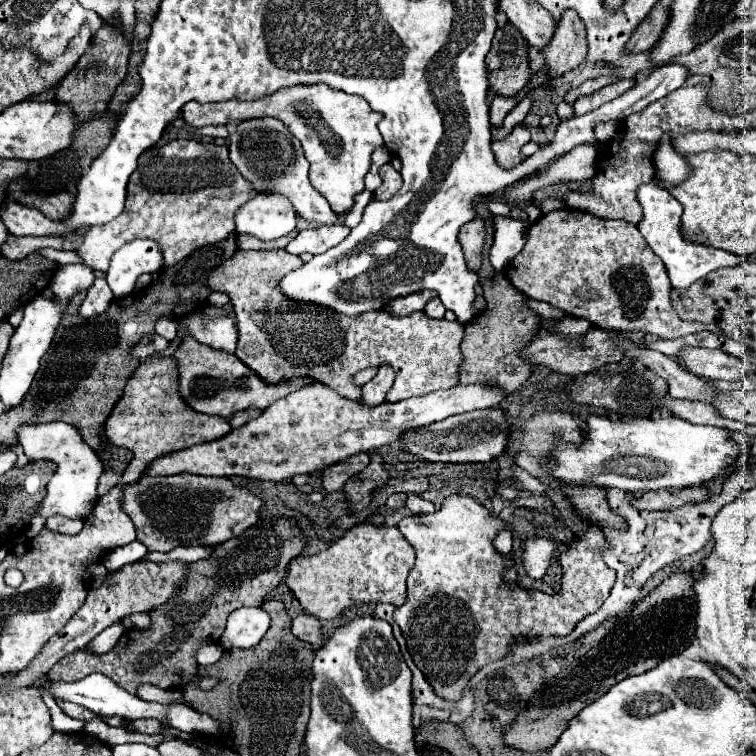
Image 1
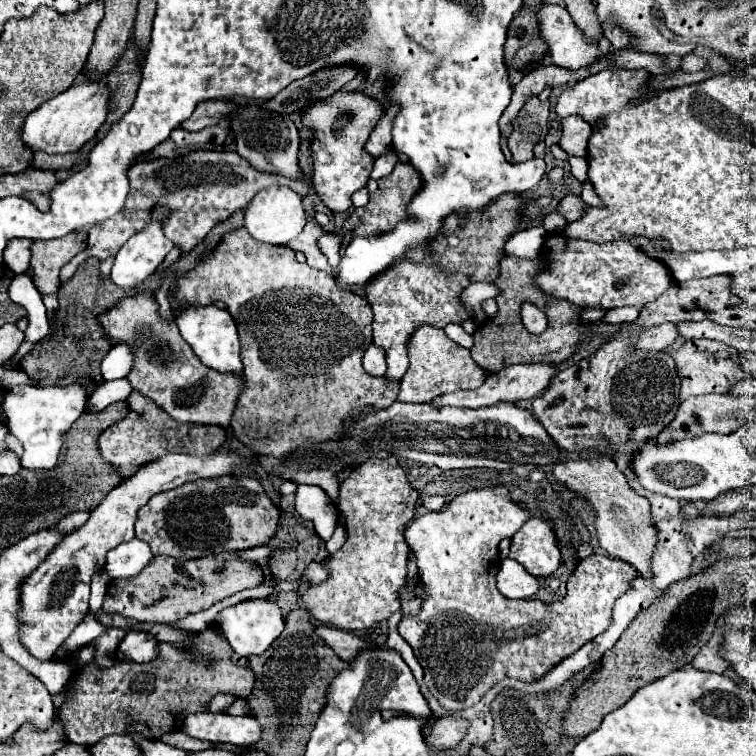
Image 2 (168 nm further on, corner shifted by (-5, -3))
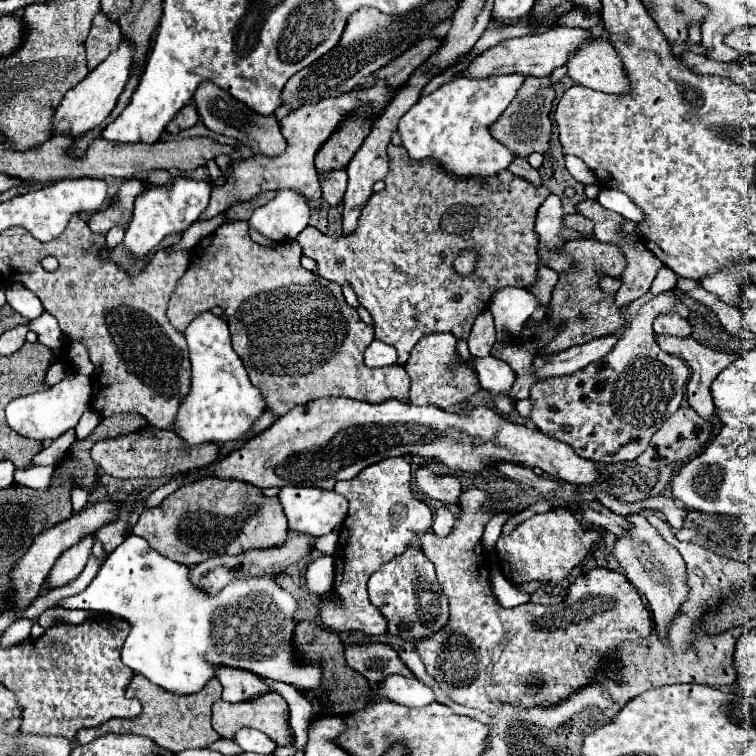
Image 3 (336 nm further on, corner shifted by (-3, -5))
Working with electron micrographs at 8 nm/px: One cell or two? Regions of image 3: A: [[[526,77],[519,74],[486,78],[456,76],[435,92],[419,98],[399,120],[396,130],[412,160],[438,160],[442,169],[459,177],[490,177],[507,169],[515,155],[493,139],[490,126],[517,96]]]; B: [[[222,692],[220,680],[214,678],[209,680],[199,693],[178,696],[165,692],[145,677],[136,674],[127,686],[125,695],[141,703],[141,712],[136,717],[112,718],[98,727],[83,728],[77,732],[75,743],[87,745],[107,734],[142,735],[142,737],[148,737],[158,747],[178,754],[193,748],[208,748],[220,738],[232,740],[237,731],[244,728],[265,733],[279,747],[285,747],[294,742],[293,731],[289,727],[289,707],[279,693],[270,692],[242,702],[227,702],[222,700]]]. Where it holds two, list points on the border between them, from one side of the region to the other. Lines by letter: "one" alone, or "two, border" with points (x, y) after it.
A: one
B: two, border (221, 699), (211, 707), (211, 726), (220, 737)

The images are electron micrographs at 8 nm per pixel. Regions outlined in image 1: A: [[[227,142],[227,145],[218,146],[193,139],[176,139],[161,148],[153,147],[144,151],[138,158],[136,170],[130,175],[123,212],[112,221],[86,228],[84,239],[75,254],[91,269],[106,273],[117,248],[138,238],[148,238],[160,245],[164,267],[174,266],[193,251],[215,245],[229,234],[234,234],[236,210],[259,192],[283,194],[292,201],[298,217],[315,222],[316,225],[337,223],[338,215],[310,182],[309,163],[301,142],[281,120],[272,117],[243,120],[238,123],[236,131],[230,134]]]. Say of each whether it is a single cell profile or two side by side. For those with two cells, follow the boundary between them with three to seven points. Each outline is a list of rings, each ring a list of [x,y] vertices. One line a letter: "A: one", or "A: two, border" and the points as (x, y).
A: two, border (227, 145), (229, 160), (257, 192)

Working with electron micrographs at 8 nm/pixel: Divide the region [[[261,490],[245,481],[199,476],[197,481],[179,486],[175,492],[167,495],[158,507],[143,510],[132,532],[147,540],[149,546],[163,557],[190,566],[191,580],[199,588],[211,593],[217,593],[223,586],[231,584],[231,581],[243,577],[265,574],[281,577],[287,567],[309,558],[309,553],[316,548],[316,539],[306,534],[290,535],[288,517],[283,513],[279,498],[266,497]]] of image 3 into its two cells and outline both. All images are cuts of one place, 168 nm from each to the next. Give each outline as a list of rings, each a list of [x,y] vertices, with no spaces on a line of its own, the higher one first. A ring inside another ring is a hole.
[[[199,476],[197,481],[179,486],[167,495],[158,507],[143,510],[132,532],[147,540],[163,557],[187,566],[199,565],[215,556],[280,547],[290,535],[288,517],[279,498],[266,497],[261,490],[245,481]]]
[[[293,533],[289,535],[288,540],[285,540],[285,543],[280,545],[280,547],[252,549],[235,556],[215,556],[215,558],[199,563],[199,565],[190,566],[190,578],[196,585],[199,585],[199,588],[211,593],[217,593],[223,589],[223,586],[231,584],[231,581],[239,580],[243,577],[256,577],[265,574],[277,574],[277,576],[281,577],[287,567],[309,558],[309,553],[316,548],[315,540],[314,537],[306,534]]]

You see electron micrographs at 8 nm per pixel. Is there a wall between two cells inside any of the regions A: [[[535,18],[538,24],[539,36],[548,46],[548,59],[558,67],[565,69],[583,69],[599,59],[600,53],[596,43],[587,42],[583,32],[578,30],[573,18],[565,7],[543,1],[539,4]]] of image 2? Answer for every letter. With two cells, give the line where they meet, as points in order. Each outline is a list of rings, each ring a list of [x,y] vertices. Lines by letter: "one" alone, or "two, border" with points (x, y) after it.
A: one

